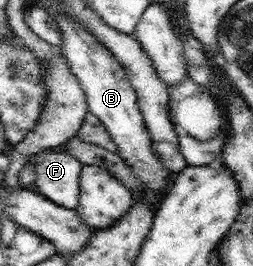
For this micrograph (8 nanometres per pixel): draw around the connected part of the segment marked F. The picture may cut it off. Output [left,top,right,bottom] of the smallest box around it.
[29,149,83,208]

